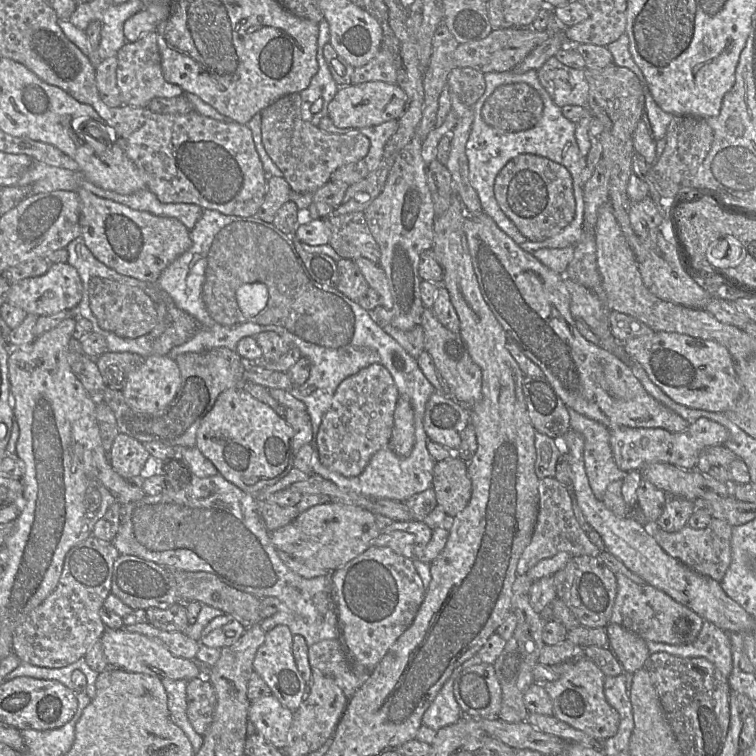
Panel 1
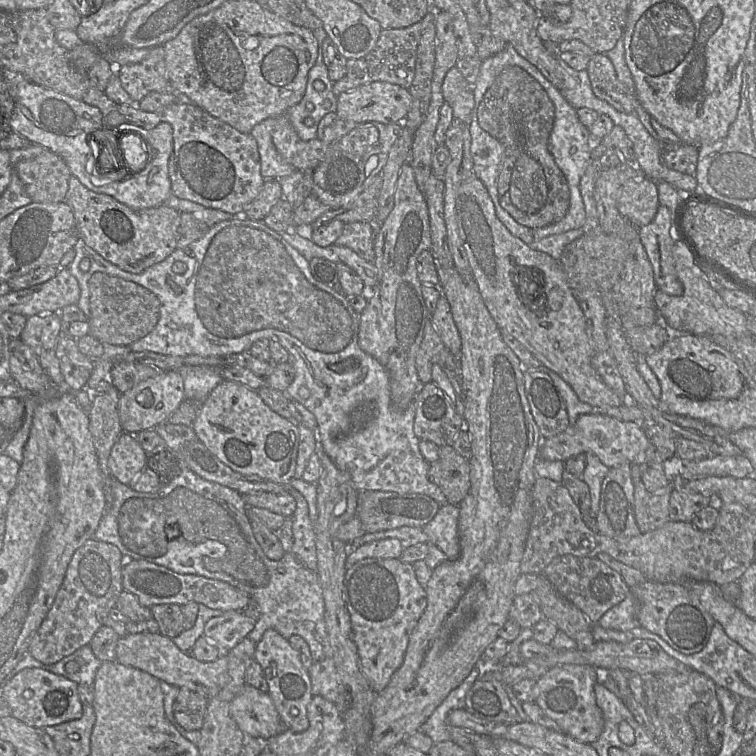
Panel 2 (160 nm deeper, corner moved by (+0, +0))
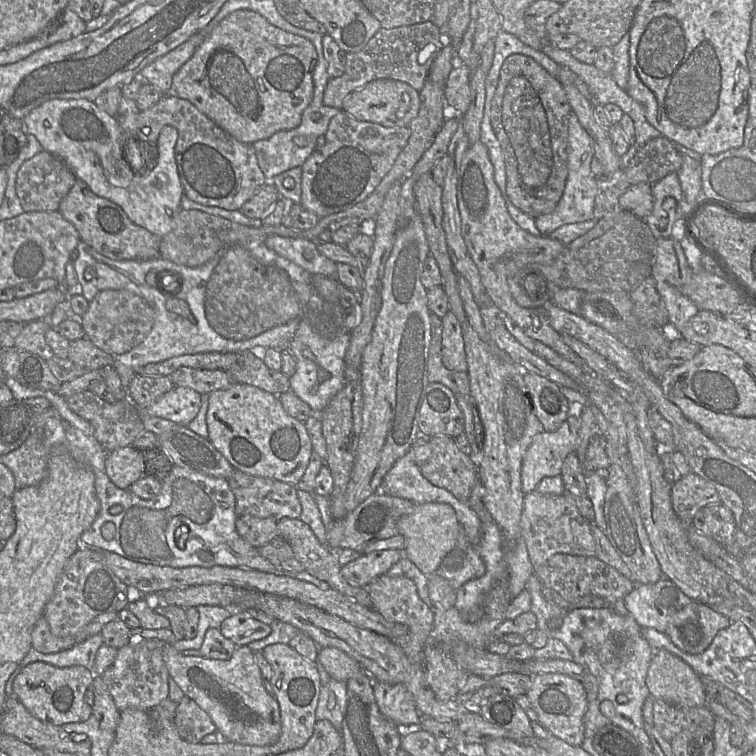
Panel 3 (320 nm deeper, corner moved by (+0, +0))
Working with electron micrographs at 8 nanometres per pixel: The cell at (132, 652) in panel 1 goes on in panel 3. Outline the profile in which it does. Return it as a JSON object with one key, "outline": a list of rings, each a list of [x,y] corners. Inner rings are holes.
{"outline":[[[159,639],[146,640],[149,648],[161,648],[169,676],[178,684],[183,693],[194,700],[211,717],[222,740],[240,744],[265,746],[274,744],[281,734],[279,704],[273,694],[264,687],[260,670],[255,662],[254,651],[247,645],[237,646],[228,660],[184,656],[172,644]]]}

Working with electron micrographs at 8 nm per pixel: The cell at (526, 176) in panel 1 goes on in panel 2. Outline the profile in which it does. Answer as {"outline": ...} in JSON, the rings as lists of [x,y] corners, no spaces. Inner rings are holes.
{"outline":[[[519,66],[506,67],[478,107],[478,123],[504,148],[498,176],[500,205],[521,225],[536,229],[560,221],[570,206],[567,179],[549,151],[555,107],[545,89]]]}

